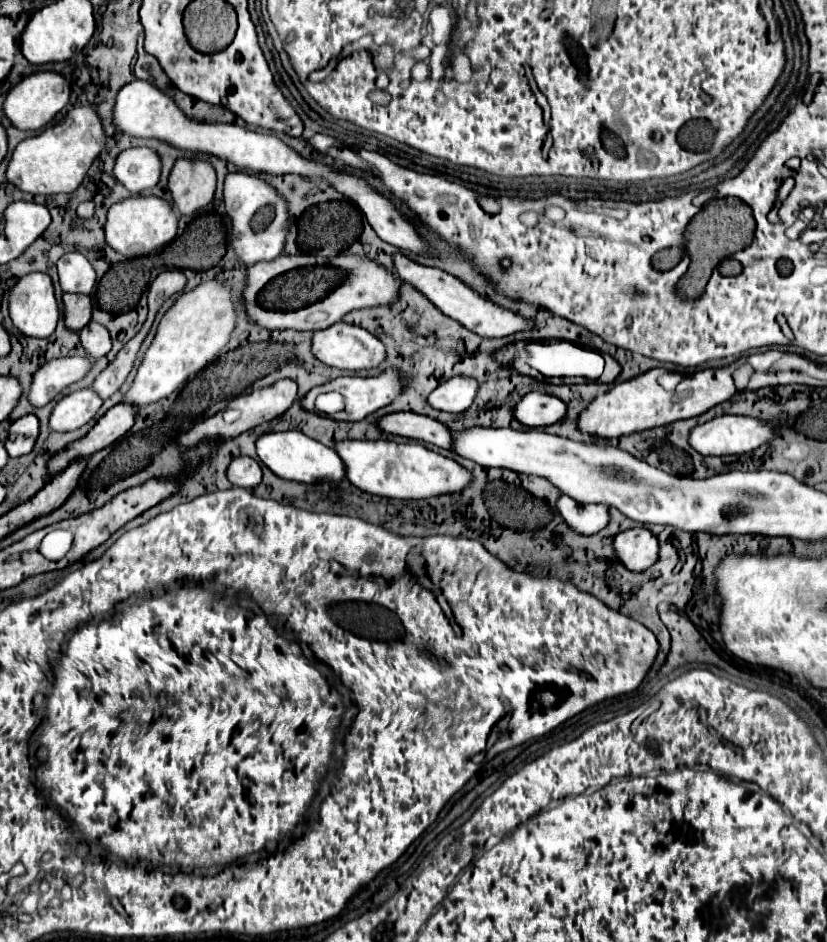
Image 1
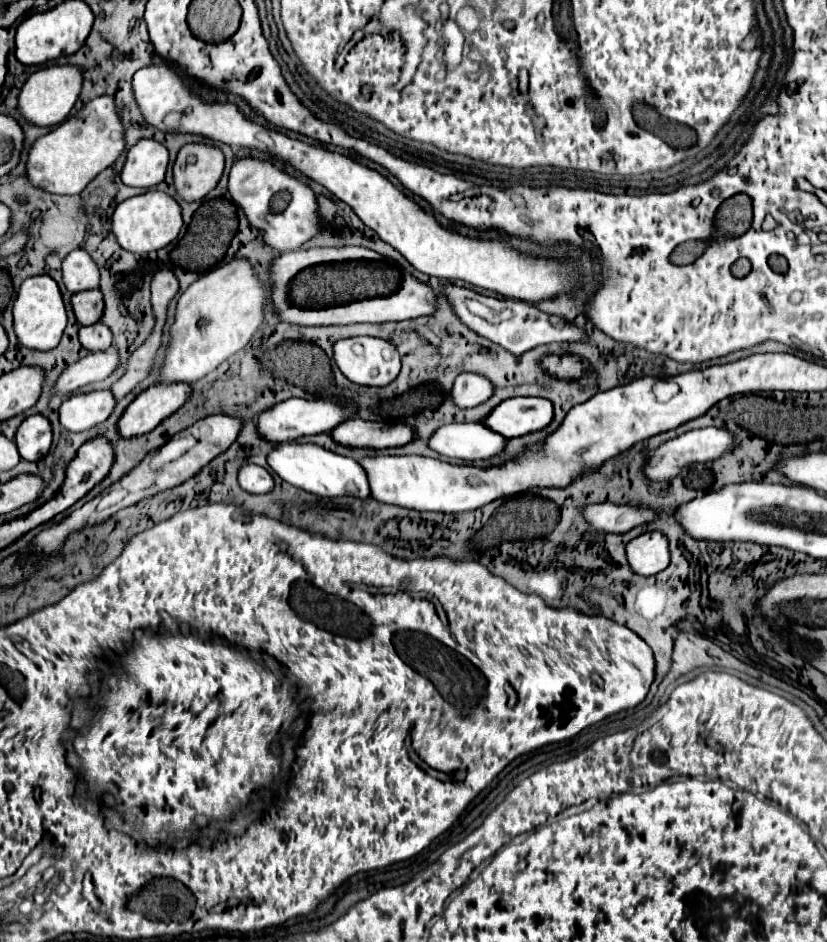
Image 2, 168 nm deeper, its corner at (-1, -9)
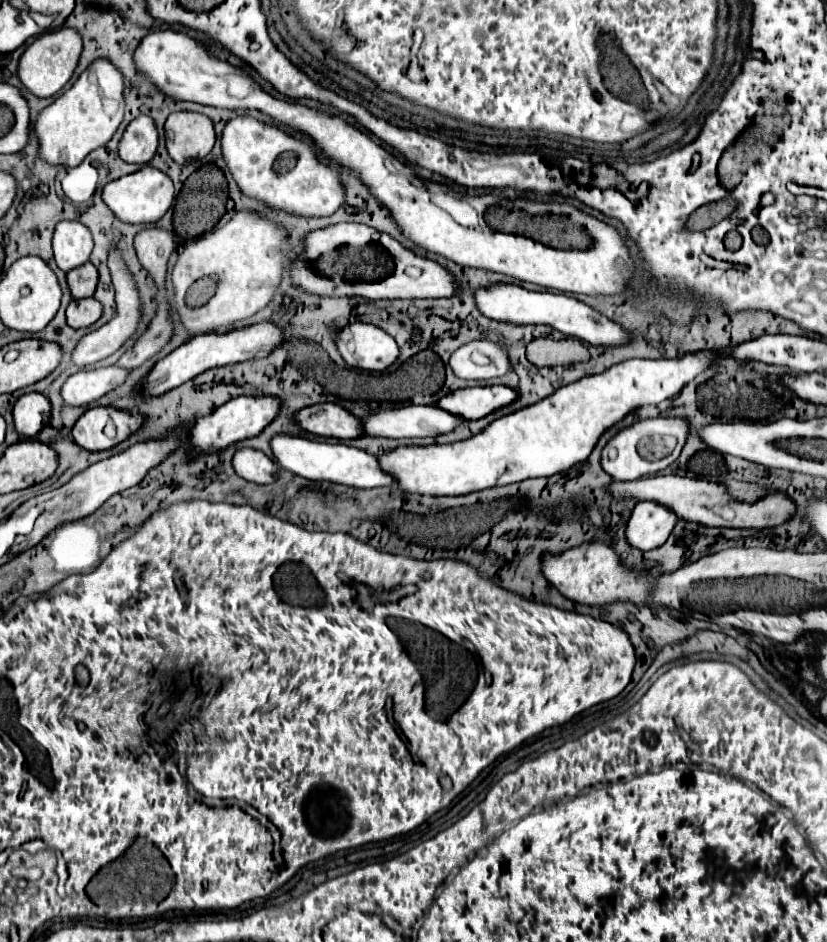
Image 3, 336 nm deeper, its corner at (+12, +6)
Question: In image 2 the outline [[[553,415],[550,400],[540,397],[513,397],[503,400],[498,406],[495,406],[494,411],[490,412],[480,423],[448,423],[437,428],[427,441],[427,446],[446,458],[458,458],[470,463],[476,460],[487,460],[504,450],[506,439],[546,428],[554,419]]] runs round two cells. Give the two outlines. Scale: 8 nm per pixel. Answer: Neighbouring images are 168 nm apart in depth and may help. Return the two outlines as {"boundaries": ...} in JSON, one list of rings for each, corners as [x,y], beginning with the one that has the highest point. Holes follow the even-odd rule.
{"boundaries":[[[[513,397],[495,406],[494,411],[481,422],[497,435],[510,439],[546,428],[554,419],[553,415],[550,400]]],[[[482,422],[448,423],[431,434],[427,446],[440,456],[473,463],[500,454],[506,439]]]]}

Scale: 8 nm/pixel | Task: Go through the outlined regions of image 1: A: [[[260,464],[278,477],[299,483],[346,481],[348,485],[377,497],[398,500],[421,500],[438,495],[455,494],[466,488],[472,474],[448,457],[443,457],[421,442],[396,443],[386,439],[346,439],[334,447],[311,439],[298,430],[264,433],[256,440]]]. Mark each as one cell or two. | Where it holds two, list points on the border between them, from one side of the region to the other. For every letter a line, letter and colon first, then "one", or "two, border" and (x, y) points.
A: two, border (333, 447), (333, 451), (343, 464), (345, 480)

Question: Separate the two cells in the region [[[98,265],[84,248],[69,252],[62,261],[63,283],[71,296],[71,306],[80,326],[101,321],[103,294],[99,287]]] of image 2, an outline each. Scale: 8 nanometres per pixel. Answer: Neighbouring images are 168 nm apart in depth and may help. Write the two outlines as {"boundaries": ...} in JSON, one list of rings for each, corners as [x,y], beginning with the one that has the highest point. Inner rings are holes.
{"boundaries":[[[[84,248],[69,252],[62,261],[62,280],[70,294],[100,288],[99,271],[98,265]]],[[[100,288],[76,292],[71,296],[71,306],[80,326],[89,326],[101,321],[103,316],[103,294]]]]}

